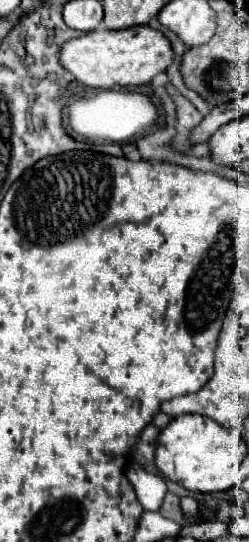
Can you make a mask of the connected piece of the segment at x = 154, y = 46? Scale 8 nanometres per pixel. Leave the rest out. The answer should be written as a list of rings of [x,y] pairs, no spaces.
[[[148,25],[122,31],[96,29],[82,37],[70,39],[68,43],[62,43],[58,53],[60,65],[68,73],[72,73],[78,83],[94,89],[146,85],[152,81],[154,75],[166,71],[166,67],[172,63],[172,57],[174,53],[168,39],[160,31],[150,29]]]

